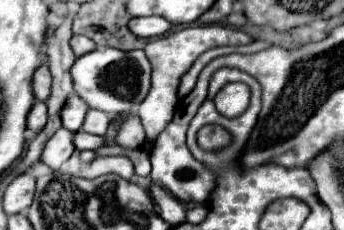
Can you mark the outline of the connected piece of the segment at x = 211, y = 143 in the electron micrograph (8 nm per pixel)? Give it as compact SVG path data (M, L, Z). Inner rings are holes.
M218 125L204 126L197 135L197 142L204 150L220 150L223 144L229 144L229 140L231 136L227 136L227 132Z

